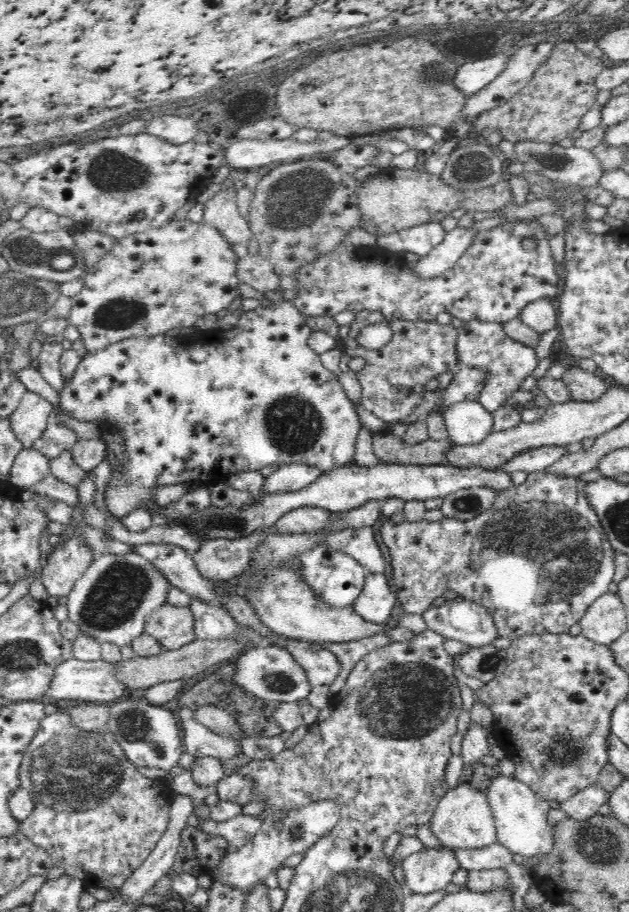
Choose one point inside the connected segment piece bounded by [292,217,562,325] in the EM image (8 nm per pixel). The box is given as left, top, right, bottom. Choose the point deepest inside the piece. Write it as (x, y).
(497, 277)

